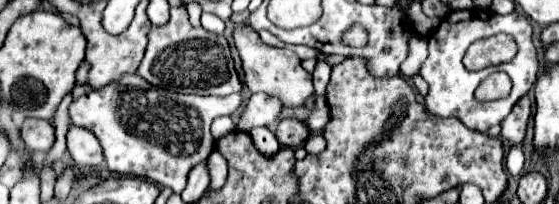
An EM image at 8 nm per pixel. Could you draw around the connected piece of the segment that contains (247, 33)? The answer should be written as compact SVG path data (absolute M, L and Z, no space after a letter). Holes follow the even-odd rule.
M251 26L235 28L233 38L243 60L245 84L249 86L251 92L265 92L269 96L277 96L287 108L297 108L305 104L305 100L313 94L313 82L311 82L311 74L301 68L301 60L295 52L267 46ZM271 80L281 80L281 84Z

